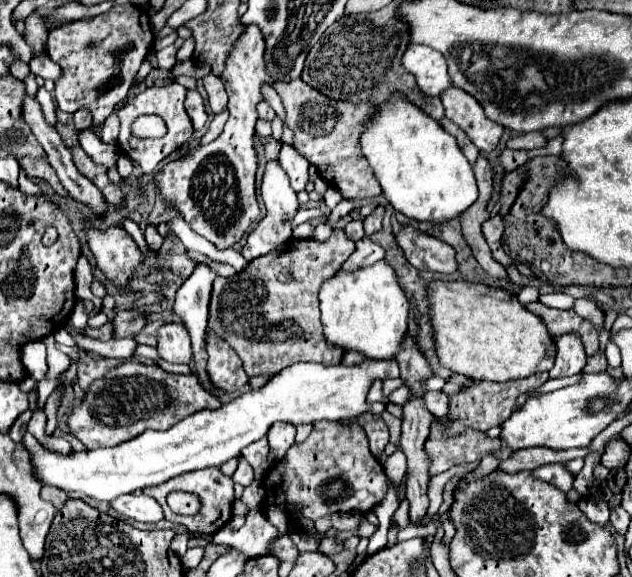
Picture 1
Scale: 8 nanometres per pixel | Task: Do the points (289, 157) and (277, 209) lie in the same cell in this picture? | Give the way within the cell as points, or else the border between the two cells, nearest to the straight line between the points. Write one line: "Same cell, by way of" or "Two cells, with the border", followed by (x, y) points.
Two cells, with the border (277, 160), (279, 161), (281, 168), (286, 172), (286, 175), (289, 177), (291, 188), (297, 192)

